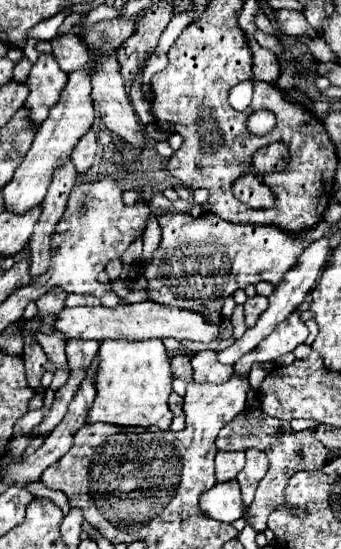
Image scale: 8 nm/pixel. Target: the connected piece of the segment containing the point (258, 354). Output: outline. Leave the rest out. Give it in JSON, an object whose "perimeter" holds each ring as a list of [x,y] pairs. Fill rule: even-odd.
{"perimeter":[[[295,310],[255,350],[251,350],[247,356],[243,356],[243,360],[239,360],[239,364],[235,364],[235,372],[249,374],[253,362],[275,362],[279,356],[293,352],[299,344],[303,344],[307,334],[309,330]]]}

